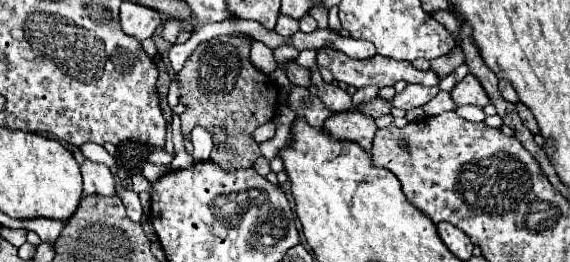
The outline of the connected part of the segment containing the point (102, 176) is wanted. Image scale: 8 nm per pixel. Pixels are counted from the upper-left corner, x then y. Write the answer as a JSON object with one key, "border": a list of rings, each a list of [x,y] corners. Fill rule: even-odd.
{"border":[[[85,160],[79,168],[83,174],[83,194],[115,194],[115,178],[107,166]]]}

